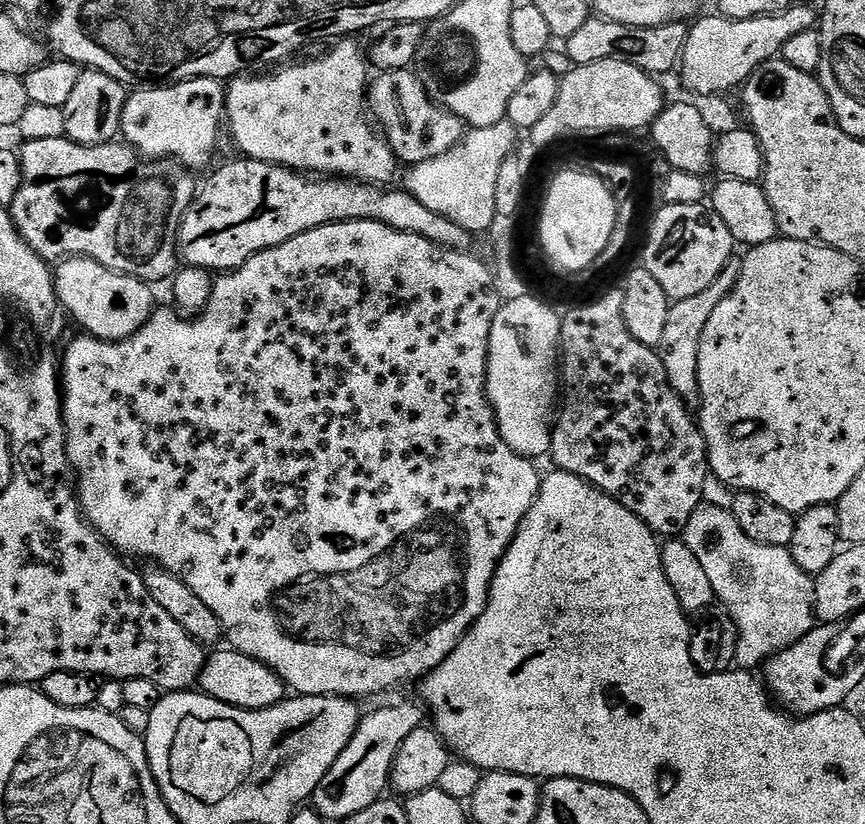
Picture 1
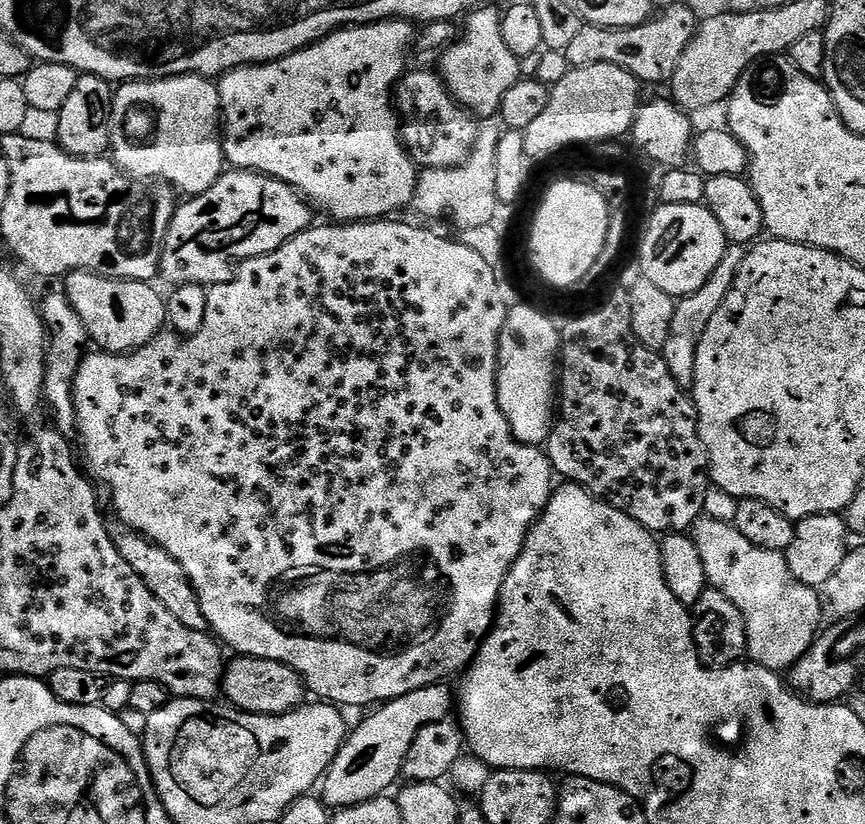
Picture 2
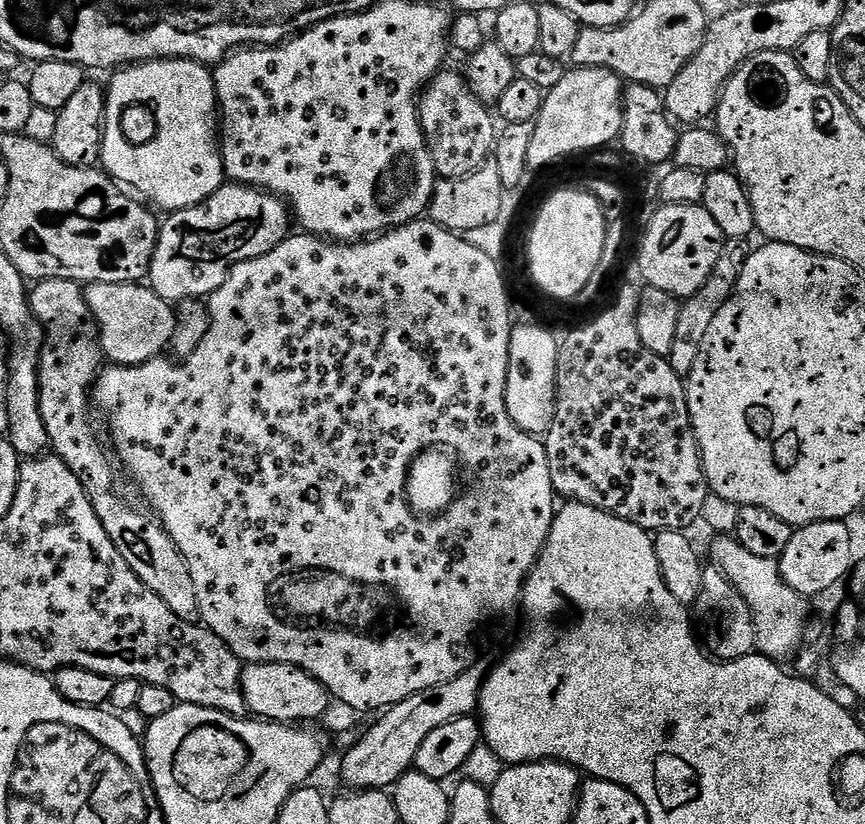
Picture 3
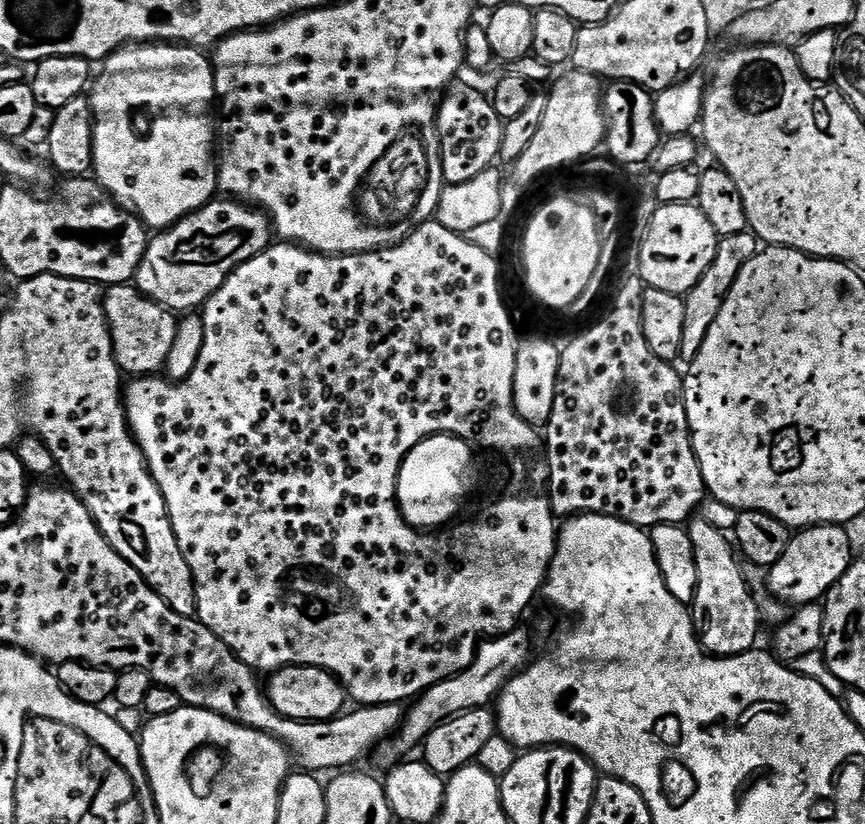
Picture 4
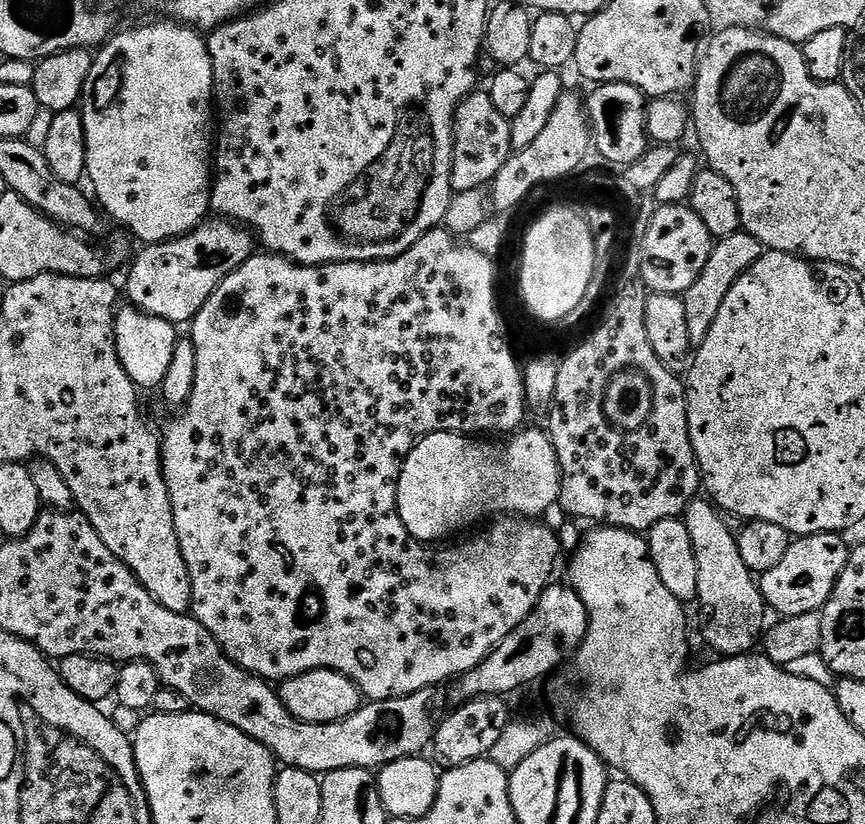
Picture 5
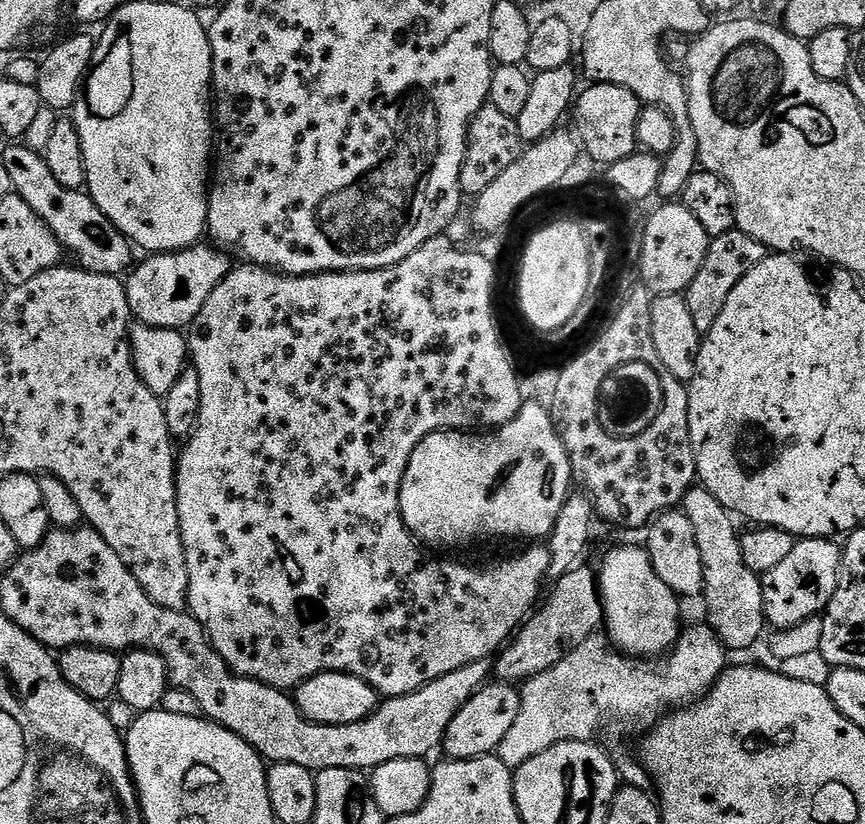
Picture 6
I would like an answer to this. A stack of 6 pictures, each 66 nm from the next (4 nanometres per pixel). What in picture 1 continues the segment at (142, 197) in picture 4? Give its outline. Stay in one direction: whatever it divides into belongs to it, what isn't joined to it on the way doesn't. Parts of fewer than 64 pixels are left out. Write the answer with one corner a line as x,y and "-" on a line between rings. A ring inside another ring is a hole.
205,76
167,86
140,86
124,103
120,123
123,139
145,158
175,158
187,167
204,168
212,160
220,132
222,136
225,91
221,81

